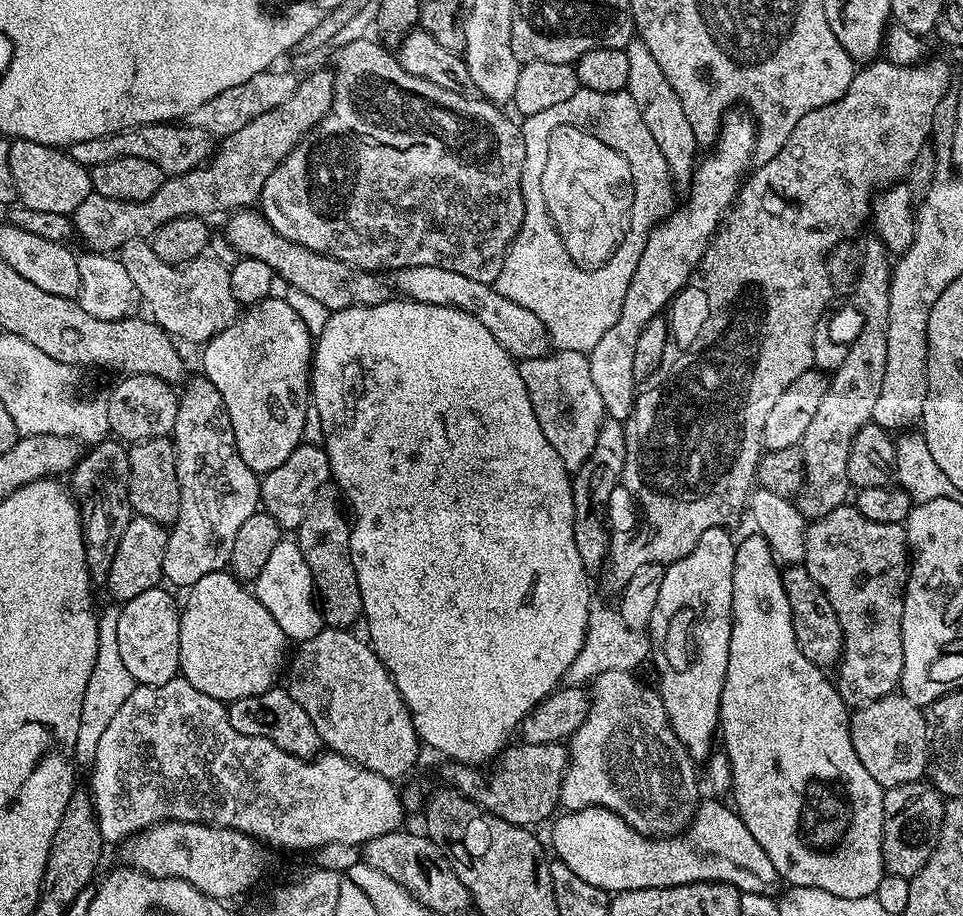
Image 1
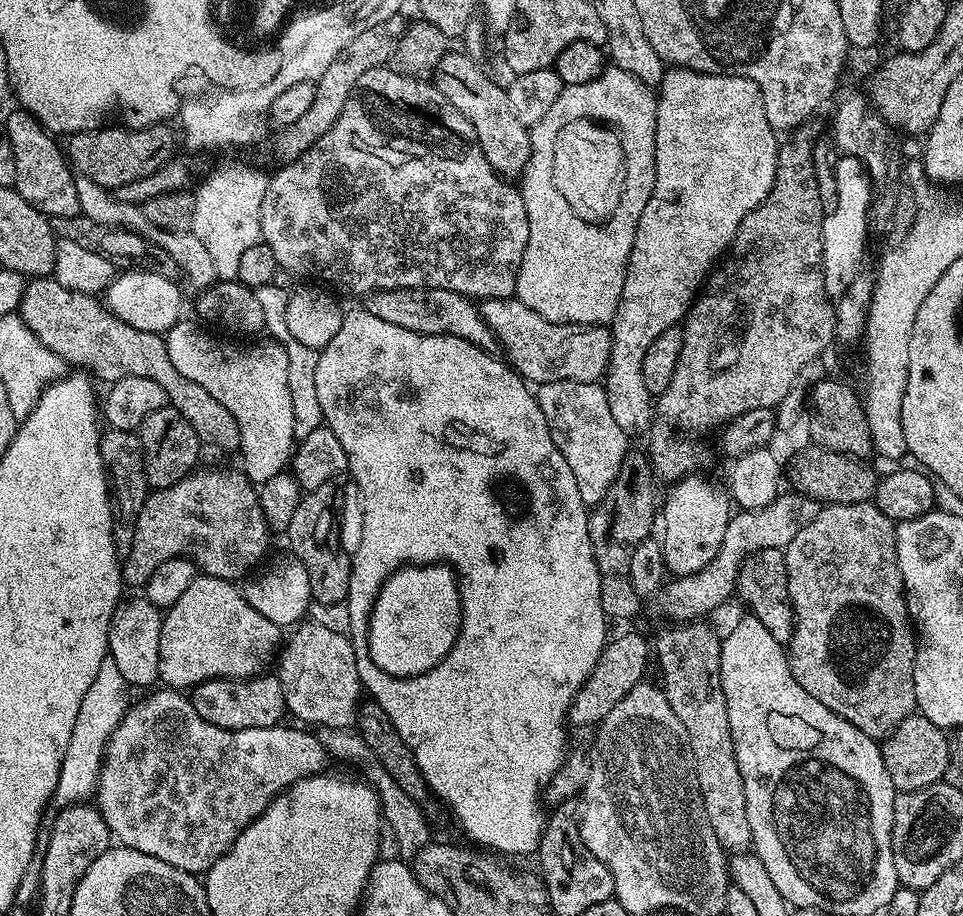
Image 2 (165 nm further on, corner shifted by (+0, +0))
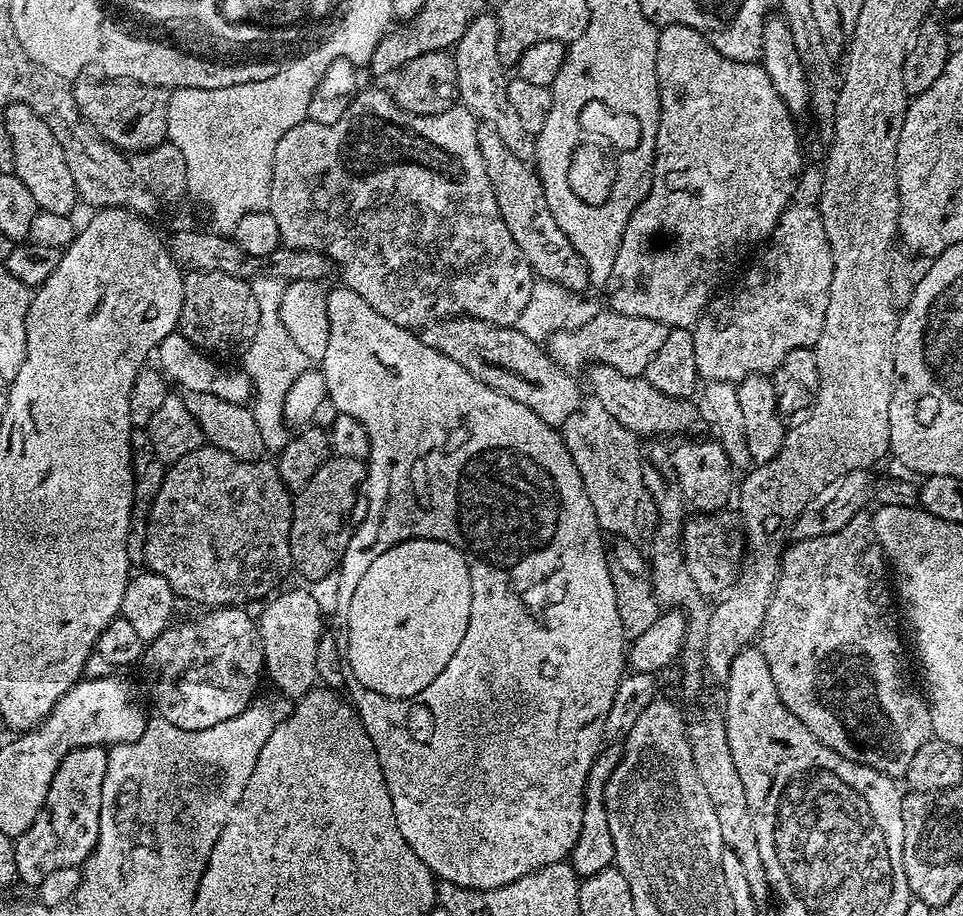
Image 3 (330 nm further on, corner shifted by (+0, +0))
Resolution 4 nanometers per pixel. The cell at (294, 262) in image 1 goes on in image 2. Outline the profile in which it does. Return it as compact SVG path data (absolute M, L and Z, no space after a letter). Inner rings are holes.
M384 288L380 292L372 292L363 297L363 311L374 314L374 318L382 318L382 322L390 322L394 326L402 326L402 330L414 330L418 334L427 336L453 336L462 338L474 346L478 346L484 352L495 353L498 341L495 334L486 326L479 307L469 297L458 294L454 290L445 288Z

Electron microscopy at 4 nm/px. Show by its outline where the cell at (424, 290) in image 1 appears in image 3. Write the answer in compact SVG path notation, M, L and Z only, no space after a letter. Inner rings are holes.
M600 310L590 322L548 337L546 351L553 363L569 374L576 374L579 368L584 370L594 364L605 364L626 378L634 378L644 375L646 366L650 366L650 358L654 358L662 342L666 342L668 329L668 325L652 318Z

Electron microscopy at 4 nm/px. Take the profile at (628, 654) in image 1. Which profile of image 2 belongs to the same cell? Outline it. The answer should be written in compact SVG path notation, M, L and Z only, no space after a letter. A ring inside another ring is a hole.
M792 490L787 494L781 494L776 500L767 504L765 508L750 508L740 510L729 519L726 526L726 538L722 538L722 546L718 554L700 572L693 576L681 576L673 579L663 589L664 601L660 604L660 612L668 619L668 622L687 622L707 617L707 612L720 608L728 599L733 599L736 590L736 579L740 573L740 567L748 557L755 552L761 552L767 548L787 548L788 543L806 526L814 522L816 515L820 513L822 505L814 498L803 496L802 493Z

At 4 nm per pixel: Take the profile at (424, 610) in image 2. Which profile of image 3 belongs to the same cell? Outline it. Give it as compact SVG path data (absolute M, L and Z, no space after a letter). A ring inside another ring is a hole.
M412 539L398 546L391 547L384 551L374 560L373 565L362 574L358 587L354 590L354 595L350 600L350 606L346 610L348 616L348 648L346 644L346 664L349 673L356 678L355 683L380 696L390 697L391 700L404 700L413 697L414 694L421 693L422 690L430 686L430 683L437 680L442 670L448 668L450 659L457 653L465 638L466 628L469 626L470 606L472 605L473 587L470 584L470 572L465 556L456 547L449 543L436 539Z

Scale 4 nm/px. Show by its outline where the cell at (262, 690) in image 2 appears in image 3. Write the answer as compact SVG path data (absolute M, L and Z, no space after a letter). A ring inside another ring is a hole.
M229 606L209 611L201 620L190 624L173 623L157 640L145 647L138 671L144 675L148 700L156 707L155 715L182 730L207 730L220 722L241 714L258 695L256 687L265 675L264 647L255 619L247 616L240 606Z

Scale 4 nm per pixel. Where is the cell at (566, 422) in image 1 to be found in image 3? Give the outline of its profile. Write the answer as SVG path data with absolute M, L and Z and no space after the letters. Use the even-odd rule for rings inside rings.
M595 402L581 403L570 418L562 426L564 445L574 458L574 466L578 466L578 474L582 478L582 486L590 498L590 506L594 506L594 514L601 529L605 533L613 532L613 537L622 540L640 542L640 539L647 537L656 528L655 504L648 495L645 495L643 488L642 472L642 444L641 441L626 426L622 426L611 417L600 404Z

